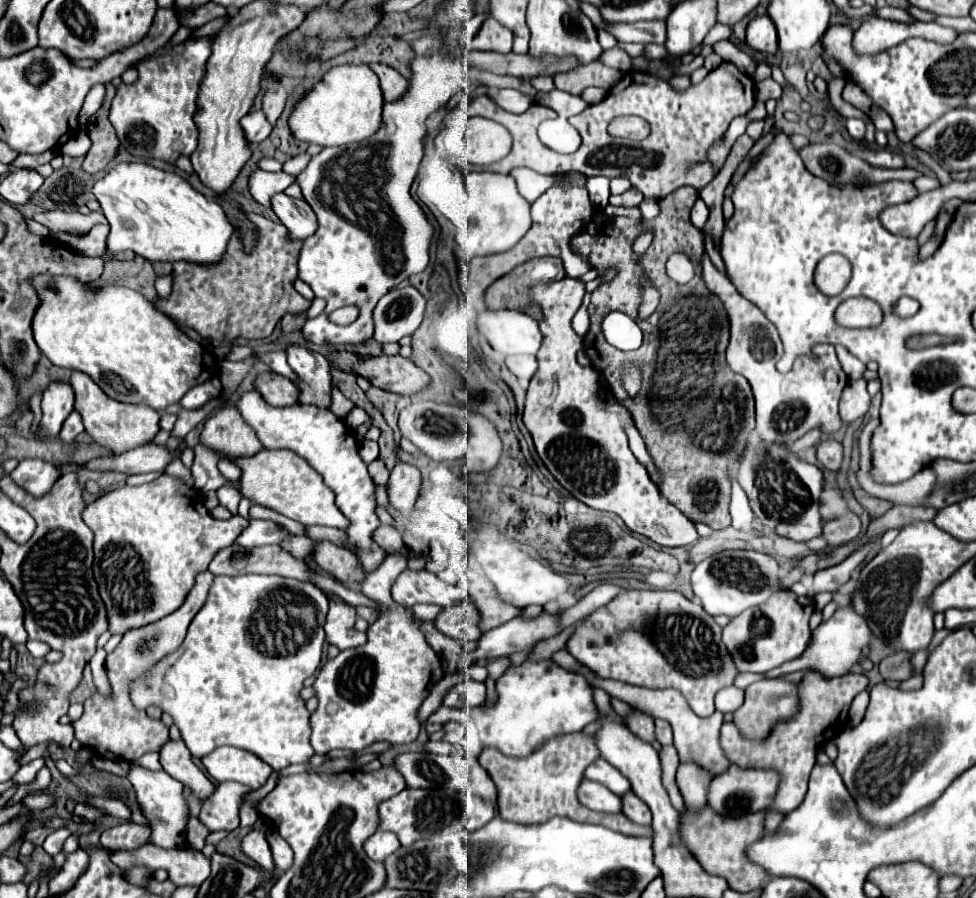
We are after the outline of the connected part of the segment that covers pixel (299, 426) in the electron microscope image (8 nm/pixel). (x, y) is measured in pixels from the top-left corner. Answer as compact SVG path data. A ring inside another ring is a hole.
M248 390L240 394L236 408L240 410L246 424L254 428L254 432L258 434L266 450L278 450L278 448L294 450L298 456L306 458L312 464L312 468L316 468L324 476L324 482L336 492L338 508L350 518L350 528L346 530L346 534L350 542L360 546L358 558L362 562L362 568L366 572L376 570L382 564L386 554L370 538L378 526L378 516L374 514L376 508L374 482L368 474L366 462L358 454L358 440L354 438L354 432L330 410L314 408L308 404L274 408L266 404L266 400L262 400L262 394L258 394L256 390Z

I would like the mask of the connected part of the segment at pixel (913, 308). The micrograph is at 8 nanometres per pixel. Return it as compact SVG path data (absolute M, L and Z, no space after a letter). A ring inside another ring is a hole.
M902 298L902 300L896 302L894 312L896 312L898 316L914 316L914 314L918 312L918 306L916 306L916 302L910 300L910 298Z

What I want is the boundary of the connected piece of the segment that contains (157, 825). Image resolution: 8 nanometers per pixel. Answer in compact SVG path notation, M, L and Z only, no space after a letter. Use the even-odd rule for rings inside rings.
M132 764L128 770L128 780L132 782L140 808L144 810L144 816L150 820L150 844L154 844L166 849L186 848L186 838L184 838L184 826L188 818L188 806L182 798L182 784L168 776L164 770L148 770L140 764Z

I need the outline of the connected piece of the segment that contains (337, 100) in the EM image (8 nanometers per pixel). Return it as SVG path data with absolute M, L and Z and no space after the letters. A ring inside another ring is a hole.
M336 66L296 104L290 116L294 138L320 146L342 146L366 140L382 126L384 98L378 76L368 66Z

